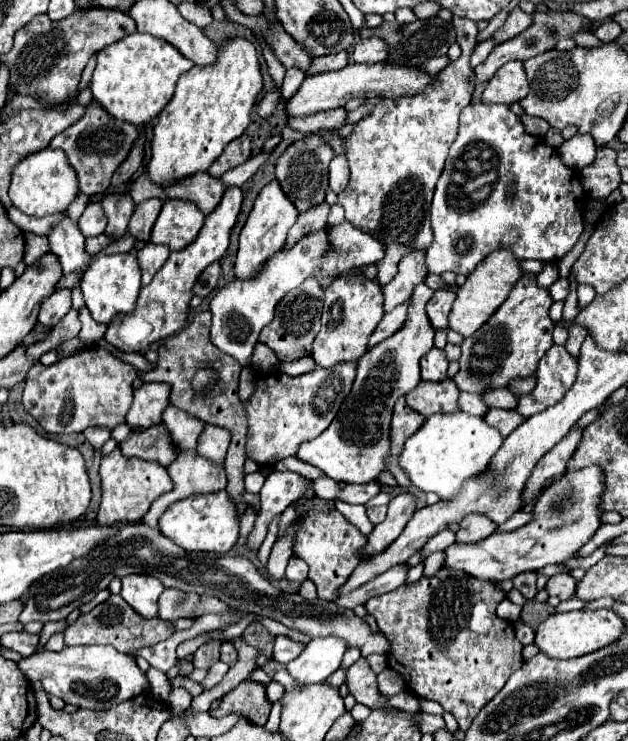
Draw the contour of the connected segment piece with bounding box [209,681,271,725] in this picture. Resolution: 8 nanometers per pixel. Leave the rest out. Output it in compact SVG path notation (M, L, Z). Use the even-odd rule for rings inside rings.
M243 681L239 687L229 691L221 699L221 705L217 709L211 709L209 715L225 717L233 711L241 711L241 713L249 715L249 719L255 725L265 725L269 711L271 711L271 703L265 697L265 687L255 681Z

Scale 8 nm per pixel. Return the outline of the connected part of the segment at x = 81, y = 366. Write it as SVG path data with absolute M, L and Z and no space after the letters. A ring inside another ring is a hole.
M93 347L49 367L35 363L27 373L23 407L47 433L81 433L93 425L113 429L125 423L125 415L133 401L131 383L135 379L135 367L119 361L103 347Z

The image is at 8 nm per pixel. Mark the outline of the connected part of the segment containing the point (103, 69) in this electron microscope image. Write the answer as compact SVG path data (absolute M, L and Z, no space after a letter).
M131 33L97 53L97 67L91 79L91 95L115 119L145 125L155 119L171 101L177 79L193 67L171 43L147 33Z

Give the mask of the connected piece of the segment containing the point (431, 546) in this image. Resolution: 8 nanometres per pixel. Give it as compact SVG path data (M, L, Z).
M443 529L437 537L433 537L423 549L421 549L421 561L425 561L431 553L435 553L435 551L445 551L451 543L455 543L455 533L451 531L451 529Z

